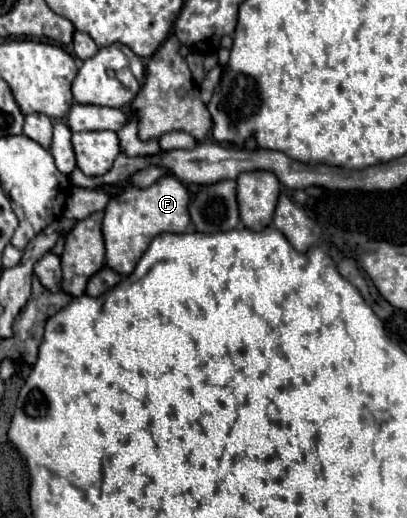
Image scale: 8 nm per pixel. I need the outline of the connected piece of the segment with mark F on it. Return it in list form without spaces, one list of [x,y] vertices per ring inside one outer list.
[[[162,176],[148,188],[128,188],[122,196],[114,198],[106,206],[106,216],[102,224],[104,244],[106,244],[106,266],[120,276],[132,274],[138,258],[150,244],[150,240],[162,232],[182,234],[188,230],[190,216],[188,216],[188,190],[184,184],[174,176]]]

